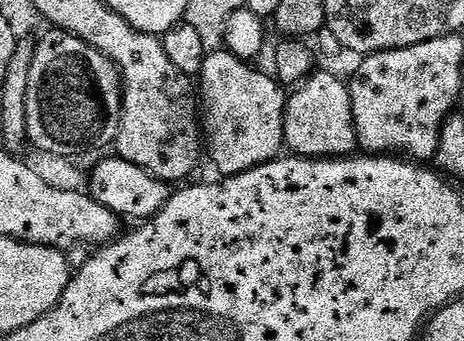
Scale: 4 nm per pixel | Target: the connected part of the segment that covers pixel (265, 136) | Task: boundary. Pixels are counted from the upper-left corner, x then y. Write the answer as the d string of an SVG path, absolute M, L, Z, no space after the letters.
M227 49L205 54L198 76L198 107L202 112L202 135L206 140L206 155L221 172L221 176L240 175L264 163L270 163L281 154L284 147L285 92L271 74L255 71L251 62L234 57Z

